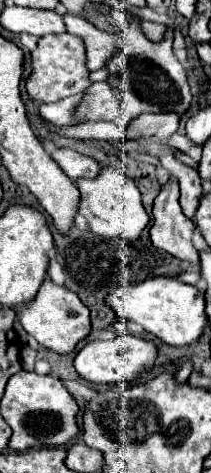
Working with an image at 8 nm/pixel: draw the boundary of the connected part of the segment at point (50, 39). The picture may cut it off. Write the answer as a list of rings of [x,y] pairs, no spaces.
[[[61,33],[61,35],[43,35],[37,49],[31,53],[31,75],[25,79],[25,89],[29,97],[37,103],[55,103],[59,99],[81,93],[89,87],[89,69],[85,67],[85,45],[79,37]]]

